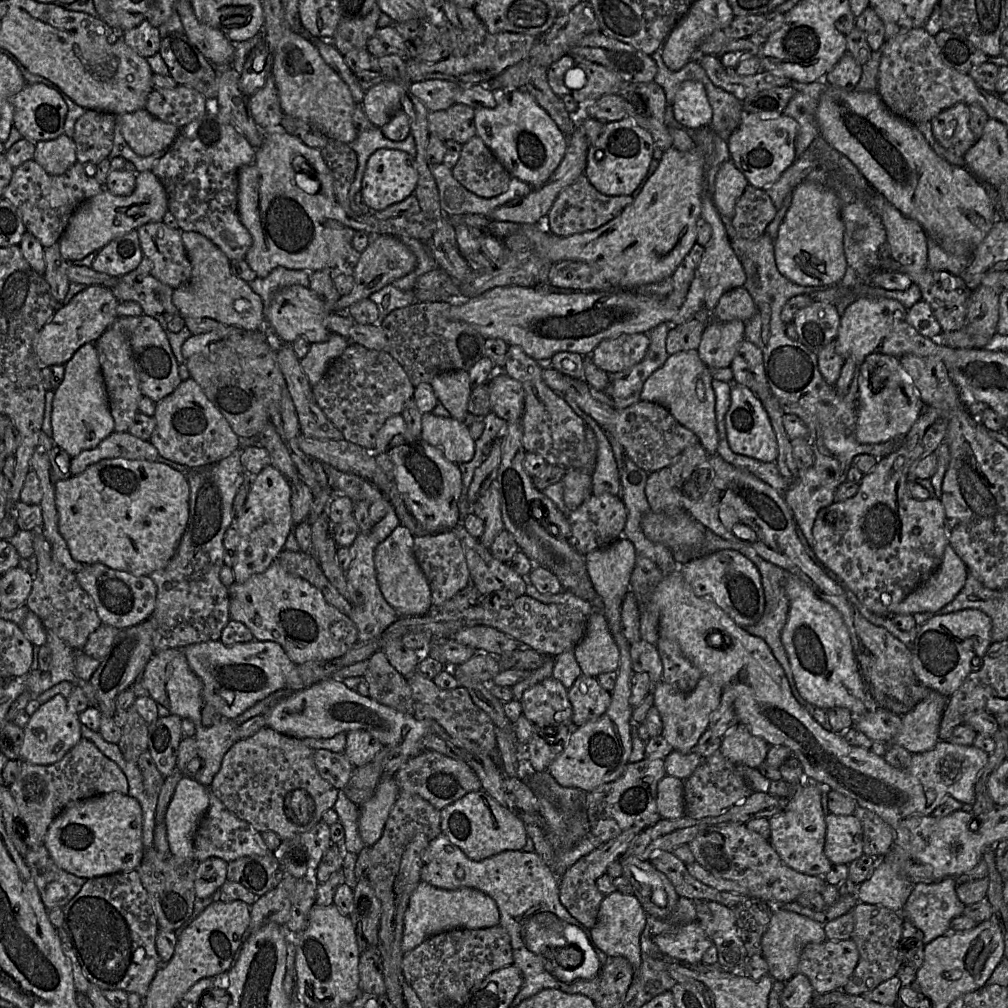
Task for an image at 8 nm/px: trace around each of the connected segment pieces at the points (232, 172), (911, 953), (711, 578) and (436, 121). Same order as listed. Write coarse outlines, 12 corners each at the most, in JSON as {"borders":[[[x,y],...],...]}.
{"borders":[[[210,108],[151,169],[182,232],[231,262],[252,237],[238,172],[256,150]],[[903,920],[897,973],[901,987],[920,990],[923,933]],[[740,552],[679,564],[695,595],[739,626],[765,608],[761,575]],[[475,108],[429,111],[428,129],[465,144],[477,135]]]}

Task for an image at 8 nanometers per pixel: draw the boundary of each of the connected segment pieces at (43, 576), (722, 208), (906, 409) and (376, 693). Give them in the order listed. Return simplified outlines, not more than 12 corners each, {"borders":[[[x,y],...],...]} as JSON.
{"borders":[[[34,533],[37,561],[26,605],[82,651],[101,625],[75,573]],[[730,159],[715,178],[713,202],[732,219],[748,180]],[[898,357],[859,366],[856,439],[901,440],[924,410]],[[382,650],[363,678],[370,698],[414,715],[411,687]]]}

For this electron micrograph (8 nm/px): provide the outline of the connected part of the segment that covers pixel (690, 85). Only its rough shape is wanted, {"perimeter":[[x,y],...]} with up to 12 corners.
{"perimeter":[[684,81],[672,104],[685,128],[710,127],[713,111],[705,88]]}

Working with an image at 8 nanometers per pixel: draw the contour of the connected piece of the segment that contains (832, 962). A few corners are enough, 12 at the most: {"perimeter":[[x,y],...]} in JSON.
{"perimeter":[[855,942],[802,950],[798,972],[815,993],[842,990],[859,961]]}

